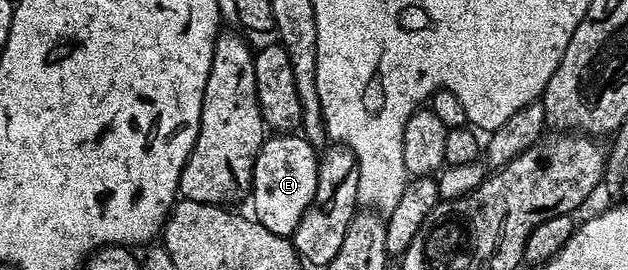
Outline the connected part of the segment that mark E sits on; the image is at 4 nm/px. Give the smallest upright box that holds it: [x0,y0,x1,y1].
[250,132,320,238]

